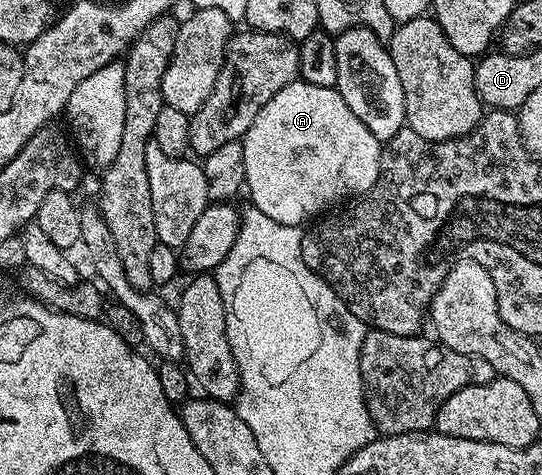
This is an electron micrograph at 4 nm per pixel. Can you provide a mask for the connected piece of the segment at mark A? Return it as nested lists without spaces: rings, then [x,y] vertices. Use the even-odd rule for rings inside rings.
[[[300,80],[287,84],[287,88],[275,92],[275,96],[263,104],[241,142],[248,201],[259,208],[263,216],[271,216],[271,220],[279,224],[301,226],[324,215],[328,206],[344,198],[357,200],[366,194],[379,176],[382,145],[378,138],[367,132],[367,124],[347,108],[343,96],[335,88],[319,88],[319,84]]]

